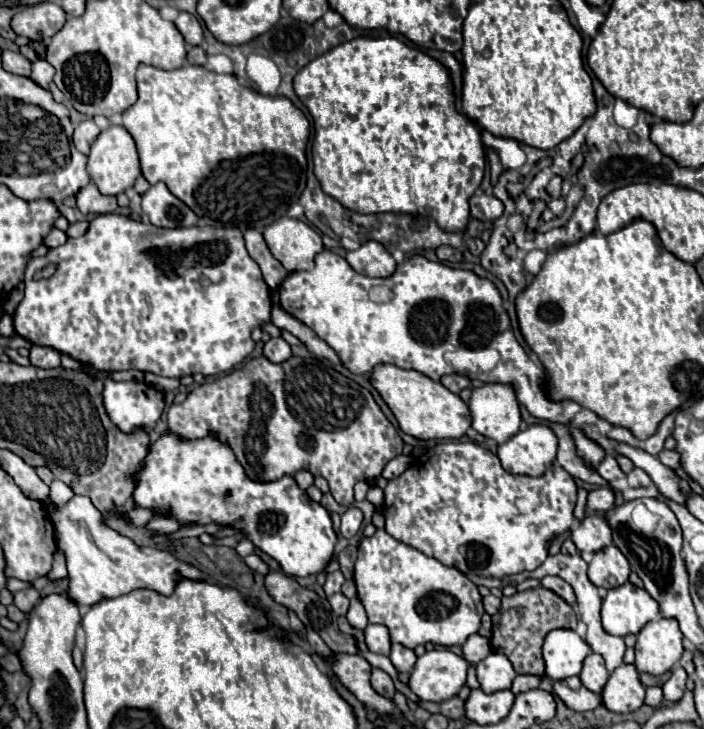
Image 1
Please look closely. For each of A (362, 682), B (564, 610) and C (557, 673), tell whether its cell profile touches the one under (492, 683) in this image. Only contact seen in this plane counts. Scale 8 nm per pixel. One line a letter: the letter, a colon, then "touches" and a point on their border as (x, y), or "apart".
A: apart
B: touches (507, 659)
C: apart

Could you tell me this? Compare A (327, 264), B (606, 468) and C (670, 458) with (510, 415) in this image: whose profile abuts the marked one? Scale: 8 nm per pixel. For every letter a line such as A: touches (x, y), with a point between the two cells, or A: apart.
A: touches (509, 385)
B: apart
C: apart

